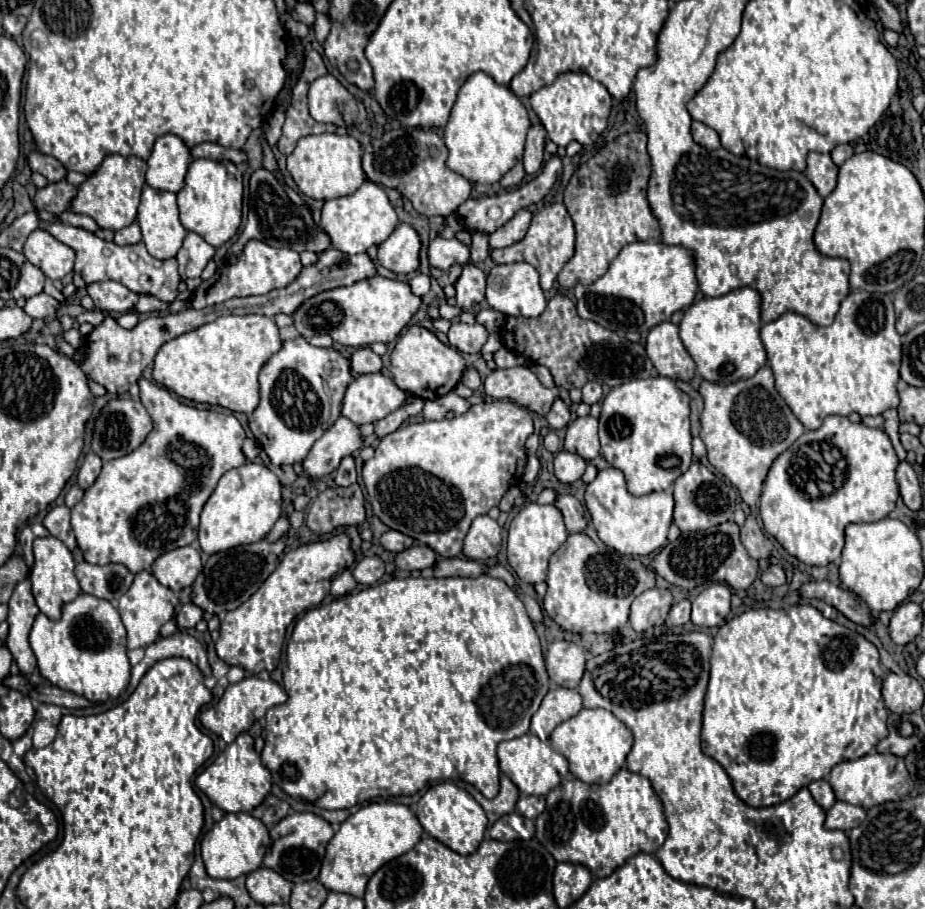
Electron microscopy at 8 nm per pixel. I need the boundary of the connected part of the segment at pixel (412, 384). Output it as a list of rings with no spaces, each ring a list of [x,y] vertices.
[[[419,325],[407,327],[407,331],[399,337],[395,349],[391,351],[391,377],[395,385],[419,399],[435,399],[447,395],[461,381],[465,369],[467,365],[457,349],[441,343],[435,333]]]

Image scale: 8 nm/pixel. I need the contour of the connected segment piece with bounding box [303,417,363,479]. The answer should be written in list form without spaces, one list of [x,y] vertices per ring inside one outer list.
[[[339,417],[331,429],[327,429],[321,439],[315,441],[309,455],[303,461],[303,473],[309,479],[319,479],[337,469],[339,461],[353,451],[361,449],[363,437],[355,423]]]

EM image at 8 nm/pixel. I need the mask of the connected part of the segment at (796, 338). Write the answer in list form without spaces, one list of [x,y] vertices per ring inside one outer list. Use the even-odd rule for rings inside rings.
[[[851,291],[837,315],[835,315],[835,321],[829,325],[829,327],[819,327],[819,325],[813,325],[809,319],[805,319],[803,315],[797,315],[797,313],[783,313],[779,319],[771,321],[771,323],[765,323],[761,327],[761,341],[763,341],[763,347],[765,347],[765,353],[767,353],[767,361],[773,369],[773,375],[775,375],[775,389],[779,391],[779,395],[785,399],[785,403],[789,405],[789,409],[793,411],[793,415],[803,423],[805,429],[817,429],[823,419],[827,415],[849,415],[849,413],[859,413],[861,417],[867,417],[867,415],[881,415],[885,409],[891,409],[891,407],[897,407],[897,381],[899,381],[899,363],[901,363],[901,337],[899,333],[895,331],[895,311],[893,311],[893,301],[889,295],[869,295],[867,291]]]

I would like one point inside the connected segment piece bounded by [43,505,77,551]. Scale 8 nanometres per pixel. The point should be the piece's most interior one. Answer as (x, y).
(57, 520)

